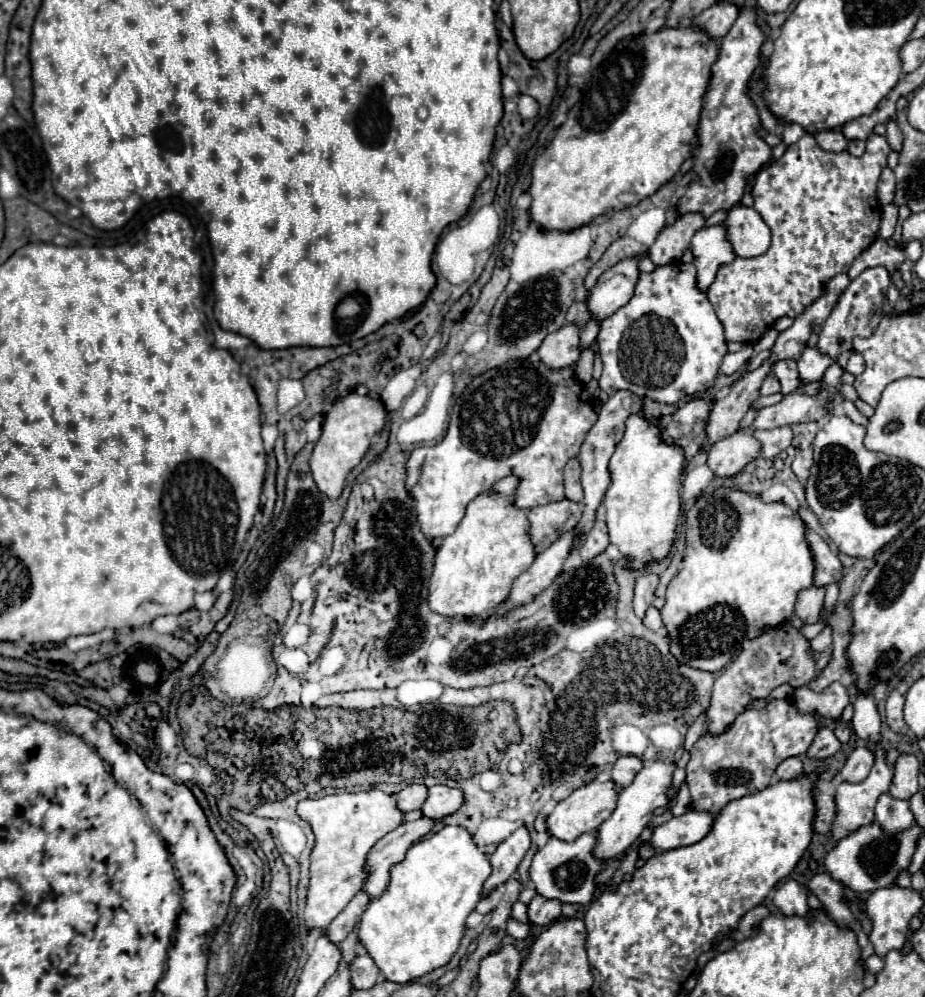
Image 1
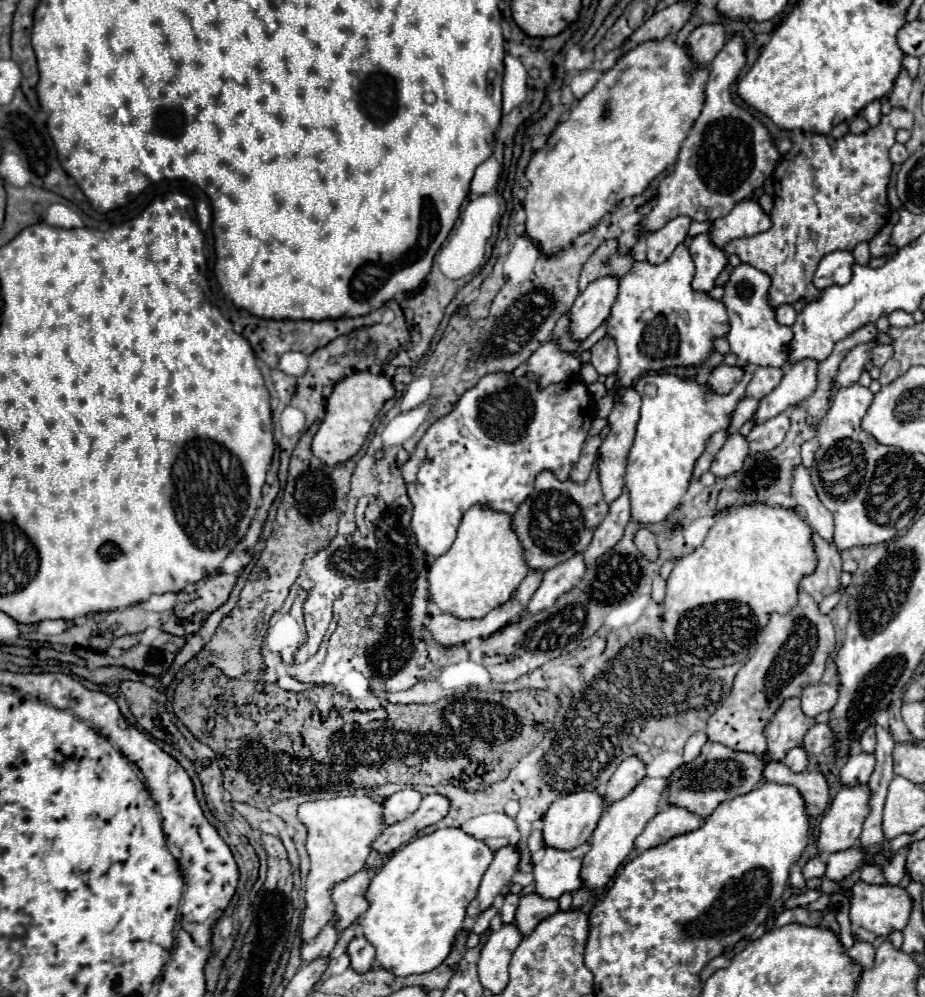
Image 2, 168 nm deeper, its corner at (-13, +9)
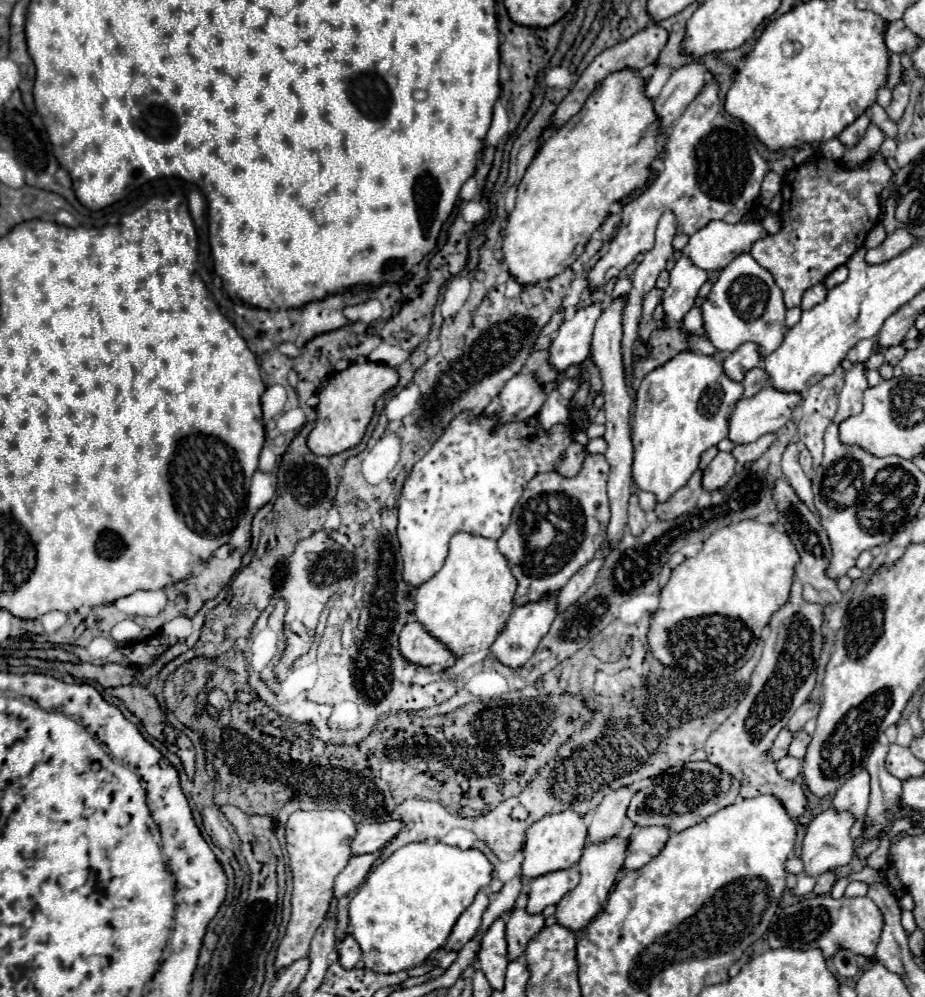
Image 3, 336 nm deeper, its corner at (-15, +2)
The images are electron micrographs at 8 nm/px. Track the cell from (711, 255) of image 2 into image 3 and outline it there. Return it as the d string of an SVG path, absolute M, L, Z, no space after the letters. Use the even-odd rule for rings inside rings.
M680 257L670 271L670 285L664 289L664 327L678 327L682 317L692 309L708 273L696 267L688 257Z

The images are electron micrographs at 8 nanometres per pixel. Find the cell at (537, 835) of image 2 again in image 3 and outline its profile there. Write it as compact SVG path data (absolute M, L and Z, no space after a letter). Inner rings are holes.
M520 875L514 877L512 881L508 881L502 887L502 891L498 895L492 897L492 901L490 901L490 905L488 905L488 909L484 911L484 917L482 917L482 925L480 925L482 931L486 931L498 917L502 917L506 911L510 911L514 907L514 901L516 901L522 885L524 885L522 881L524 879Z

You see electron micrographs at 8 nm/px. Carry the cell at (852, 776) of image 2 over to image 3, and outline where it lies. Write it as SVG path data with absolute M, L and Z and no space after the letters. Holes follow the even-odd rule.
M866 769L848 779L832 797L834 811L848 811L854 817L862 817L868 809L870 797L870 775Z

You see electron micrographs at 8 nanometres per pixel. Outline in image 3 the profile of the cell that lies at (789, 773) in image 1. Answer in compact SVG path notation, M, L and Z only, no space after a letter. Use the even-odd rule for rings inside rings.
M786 755L784 759L776 761L776 767L778 767L778 771L780 771L780 775L782 775L784 779L796 779L796 775L800 773L802 761L800 761L800 759L796 759L796 757Z

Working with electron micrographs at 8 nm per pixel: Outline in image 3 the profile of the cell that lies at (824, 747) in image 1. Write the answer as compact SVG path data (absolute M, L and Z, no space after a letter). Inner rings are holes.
M796 731L796 733L794 733L794 739L792 739L792 743L790 743L788 755L796 757L796 759L804 759L808 743L810 743L810 735L808 735L806 731Z

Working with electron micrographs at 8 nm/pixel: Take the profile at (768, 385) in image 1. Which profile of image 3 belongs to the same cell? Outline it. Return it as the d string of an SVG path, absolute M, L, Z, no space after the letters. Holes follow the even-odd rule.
M754 367L744 375L742 385L744 385L744 397L752 397L768 385L768 375L764 373L762 367Z

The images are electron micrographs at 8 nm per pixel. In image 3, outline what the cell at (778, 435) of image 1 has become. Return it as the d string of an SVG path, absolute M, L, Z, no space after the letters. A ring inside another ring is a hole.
M770 433L770 435L762 435L760 439L756 439L756 441L752 441L752 443L736 445L736 447L732 449L732 455L734 455L734 459L736 459L738 463L756 461L756 459L758 459L758 457L772 445L774 439L776 439L774 433Z

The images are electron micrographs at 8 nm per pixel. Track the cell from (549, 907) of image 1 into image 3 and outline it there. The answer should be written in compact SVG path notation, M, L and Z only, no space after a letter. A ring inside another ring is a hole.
M524 909L512 911L512 917L506 921L506 943L508 943L508 959L516 961L524 955L528 941L532 941L544 927L542 915L530 915Z

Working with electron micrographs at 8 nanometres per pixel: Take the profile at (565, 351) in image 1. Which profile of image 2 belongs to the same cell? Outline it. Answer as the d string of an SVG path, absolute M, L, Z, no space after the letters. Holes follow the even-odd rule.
M550 338L528 360L528 374L538 378L540 386L562 382L580 374L580 358L574 352L560 350L558 342Z

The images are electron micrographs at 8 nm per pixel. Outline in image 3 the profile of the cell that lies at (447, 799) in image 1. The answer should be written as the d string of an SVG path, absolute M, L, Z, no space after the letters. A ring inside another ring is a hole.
M380 849L376 853L370 853L370 855L360 855L360 857L352 857L346 865L346 869L336 877L336 883L334 883L334 899L340 899L344 895L348 895L350 891L358 889L362 885L362 881L366 879L374 859L378 859L380 855Z

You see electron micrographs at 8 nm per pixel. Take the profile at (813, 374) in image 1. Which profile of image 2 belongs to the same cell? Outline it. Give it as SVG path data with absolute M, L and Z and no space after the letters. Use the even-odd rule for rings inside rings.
M802 360L784 372L782 382L760 400L760 408L754 414L756 422L770 420L780 412L804 402L818 386L818 364L814 360Z

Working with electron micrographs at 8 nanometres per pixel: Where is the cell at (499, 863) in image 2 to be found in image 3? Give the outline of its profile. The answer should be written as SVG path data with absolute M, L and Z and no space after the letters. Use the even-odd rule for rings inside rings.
M478 893L474 903L460 915L460 919L456 921L456 927L452 931L452 935L448 937L448 943L444 943L442 951L460 951L478 931L480 923L482 923L482 913L488 907L488 897L486 893Z

